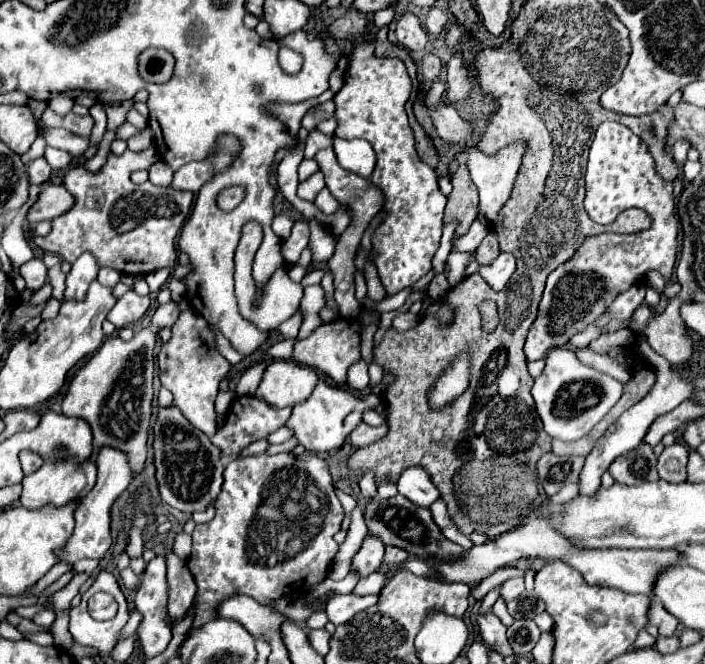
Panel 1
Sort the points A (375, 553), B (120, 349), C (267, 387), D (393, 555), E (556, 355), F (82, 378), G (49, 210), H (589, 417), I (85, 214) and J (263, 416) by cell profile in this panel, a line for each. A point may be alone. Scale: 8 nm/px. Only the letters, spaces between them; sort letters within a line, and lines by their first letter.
A
B F
C
D
E H
G
I
J

